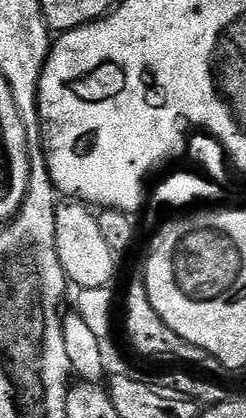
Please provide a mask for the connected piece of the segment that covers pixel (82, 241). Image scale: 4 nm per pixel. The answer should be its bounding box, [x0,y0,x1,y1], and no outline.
[56,201,117,289]

